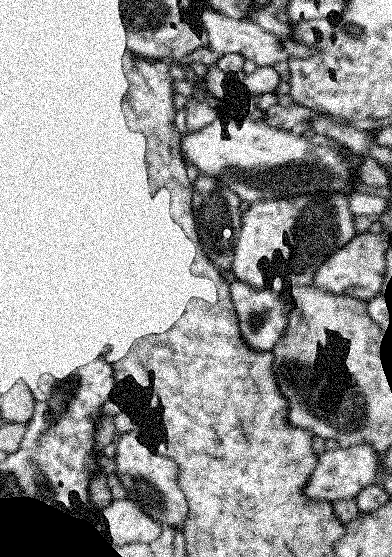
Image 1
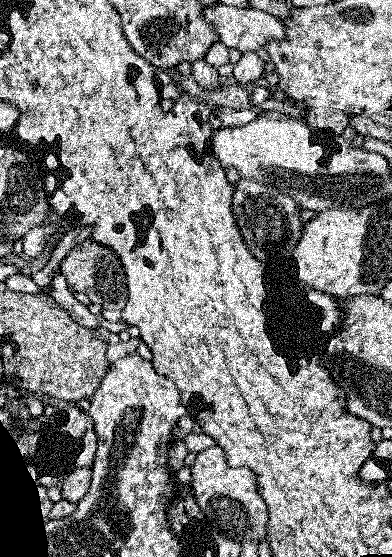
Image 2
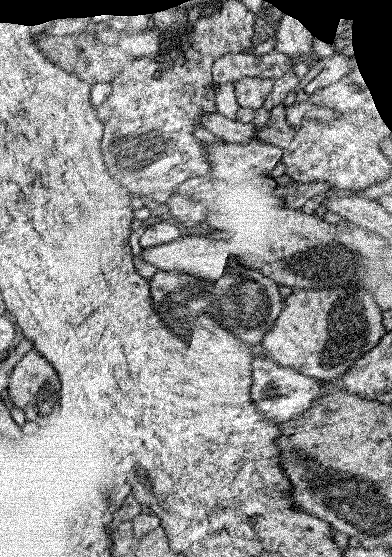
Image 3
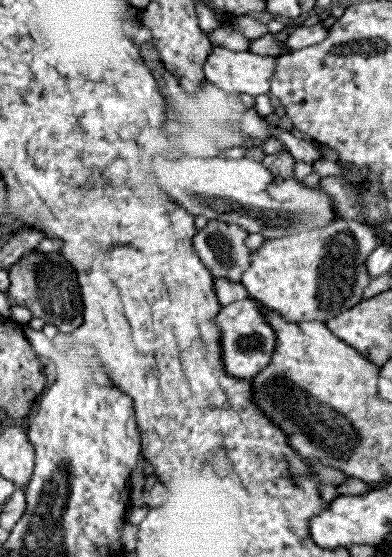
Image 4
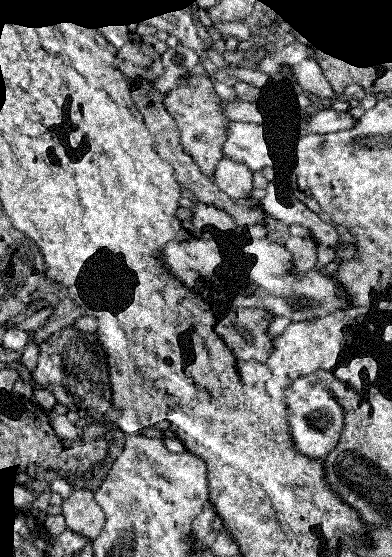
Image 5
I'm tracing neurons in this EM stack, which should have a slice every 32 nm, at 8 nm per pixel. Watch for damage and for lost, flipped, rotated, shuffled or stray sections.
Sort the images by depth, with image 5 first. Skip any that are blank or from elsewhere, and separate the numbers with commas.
5, 4, 2, 1, 3

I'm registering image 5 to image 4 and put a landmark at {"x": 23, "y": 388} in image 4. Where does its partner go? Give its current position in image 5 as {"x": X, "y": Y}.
{"x": 90, "y": 459}

